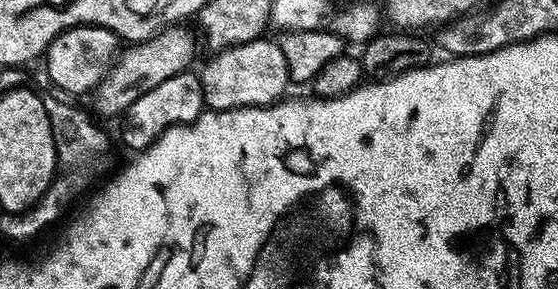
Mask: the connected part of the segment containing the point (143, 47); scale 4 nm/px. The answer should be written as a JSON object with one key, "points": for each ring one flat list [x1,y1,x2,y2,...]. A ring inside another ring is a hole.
{"points":[[171,26,161,29,154,36,129,45,111,63,107,73,93,89,94,108,102,116,121,117,140,94,148,94,152,86,160,86,164,78,172,78,177,72,185,72,191,67,190,59,194,56,194,36,186,26],[126,52,126,53,125,53]]}

